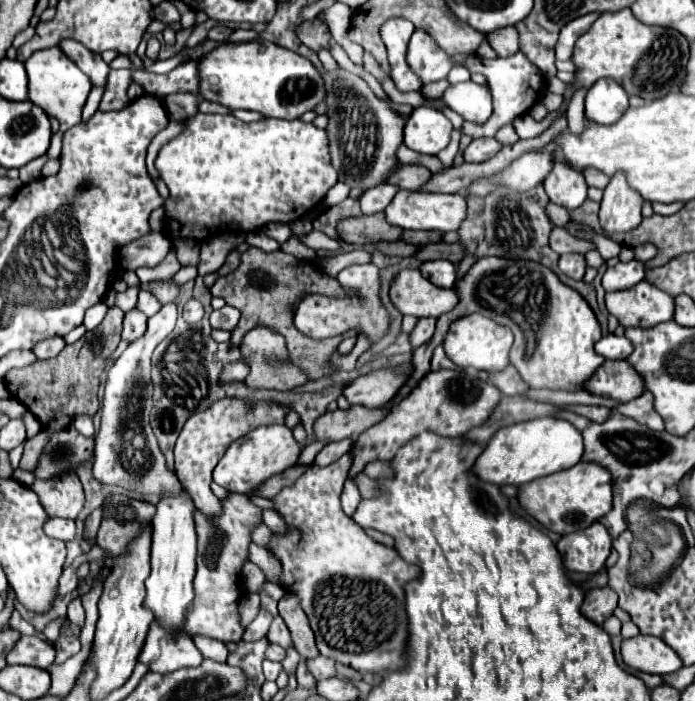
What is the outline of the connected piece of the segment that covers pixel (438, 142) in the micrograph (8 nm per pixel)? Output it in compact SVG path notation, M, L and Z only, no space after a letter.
M416 107L404 127L404 145L416 153L438 155L450 141L452 123L432 107Z

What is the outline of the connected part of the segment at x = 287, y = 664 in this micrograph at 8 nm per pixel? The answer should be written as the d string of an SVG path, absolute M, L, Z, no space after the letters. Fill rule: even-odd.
M292 647L292 649L288 649L288 655L286 655L286 659L282 661L284 671L286 671L288 675L294 675L294 673L296 673L296 665L298 665L298 661L300 661L298 651L296 651L294 647Z

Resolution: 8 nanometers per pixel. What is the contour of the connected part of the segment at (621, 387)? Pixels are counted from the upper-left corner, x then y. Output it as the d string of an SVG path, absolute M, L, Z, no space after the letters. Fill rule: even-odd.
M604 361L584 383L584 391L618 403L628 403L644 393L644 383L626 361Z

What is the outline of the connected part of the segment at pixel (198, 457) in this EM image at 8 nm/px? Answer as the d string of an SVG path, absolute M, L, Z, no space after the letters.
M224 397L214 401L206 411L200 411L192 415L184 429L180 431L174 457L176 457L176 475L184 483L184 487L190 491L190 497L194 499L196 509L206 515L208 519L214 519L222 515L222 503L220 499L212 493L210 483L212 483L212 471L216 463L222 459L230 443L236 439L252 433L260 425L276 425L284 423L284 417L292 411L288 403L278 403L278 401L246 401L246 399L236 399L236 397Z

